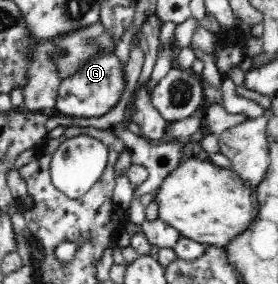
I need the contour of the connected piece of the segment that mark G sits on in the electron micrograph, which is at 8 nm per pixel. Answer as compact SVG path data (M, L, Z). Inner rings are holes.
M101 23L64 35L56 41L56 46L65 49L67 54L57 61L57 70L63 80L59 85L54 112L72 117L102 117L116 107L126 80L120 60L114 54L115 41Z

